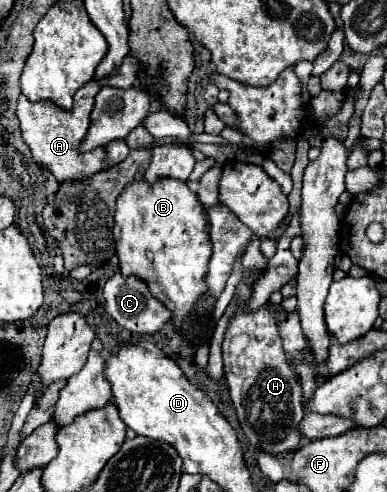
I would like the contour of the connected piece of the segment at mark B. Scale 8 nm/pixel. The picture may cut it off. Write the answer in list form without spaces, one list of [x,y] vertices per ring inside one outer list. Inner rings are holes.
[[[162,177],[156,183],[148,183],[146,179],[128,183],[116,201],[114,213],[114,241],[116,255],[120,261],[122,275],[138,275],[144,279],[156,299],[160,299],[172,313],[172,321],[176,327],[188,327],[188,315],[192,315],[192,307],[196,299],[206,291],[204,275],[208,271],[208,259],[212,255],[212,243],[208,235],[208,215],[204,205],[198,201],[198,195],[192,193],[186,181]]]

